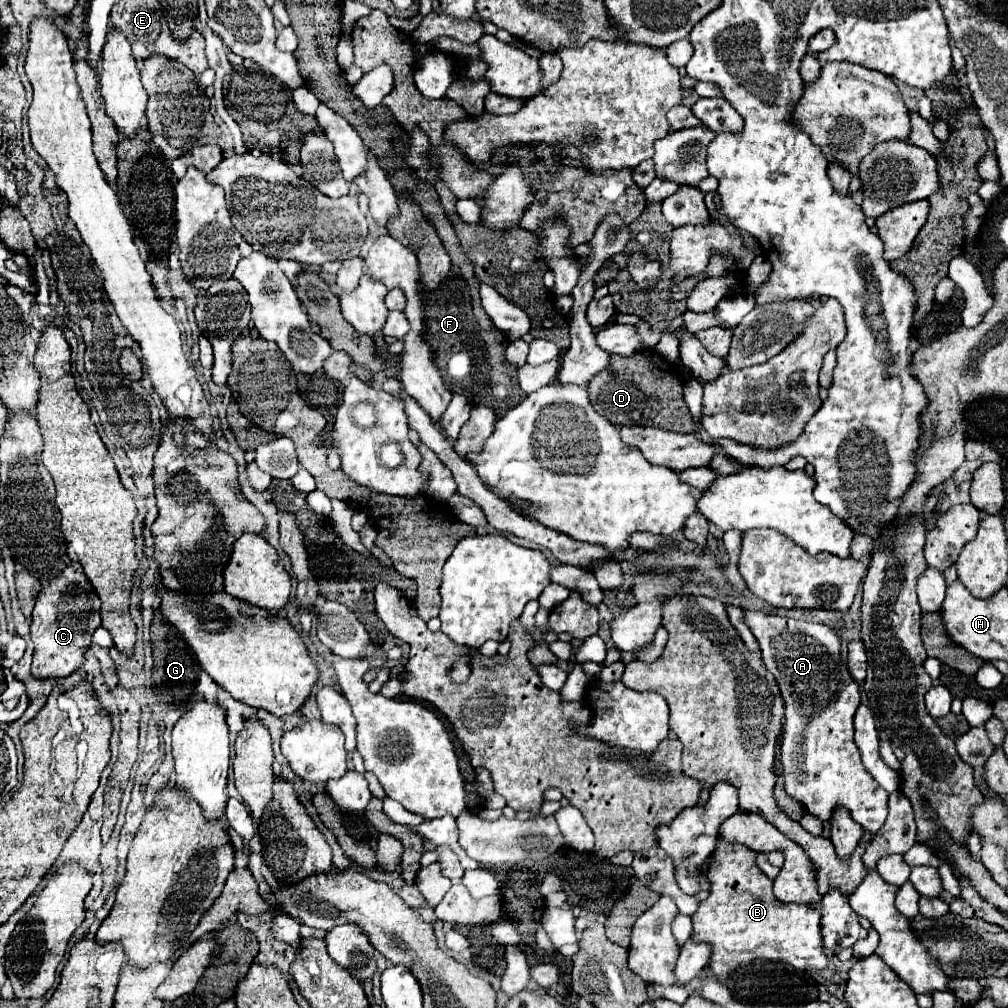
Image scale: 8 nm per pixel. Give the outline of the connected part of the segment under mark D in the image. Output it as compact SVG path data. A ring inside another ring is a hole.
M641 349L631 357L613 355L609 367L599 371L587 383L587 391L593 409L613 425L637 423L675 433L693 433L695 421L683 399L683 381L679 383L677 369L673 365L665 365L659 355L649 359L649 349Z

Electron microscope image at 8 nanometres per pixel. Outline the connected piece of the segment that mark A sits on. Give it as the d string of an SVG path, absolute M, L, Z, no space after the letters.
M745 611L745 621L759 641L763 663L777 679L785 701L781 765L787 795L823 823L835 809L845 807L863 829L875 835L887 819L889 793L869 779L857 755L853 715L861 705L861 693L841 659L841 637L821 623L761 611Z

